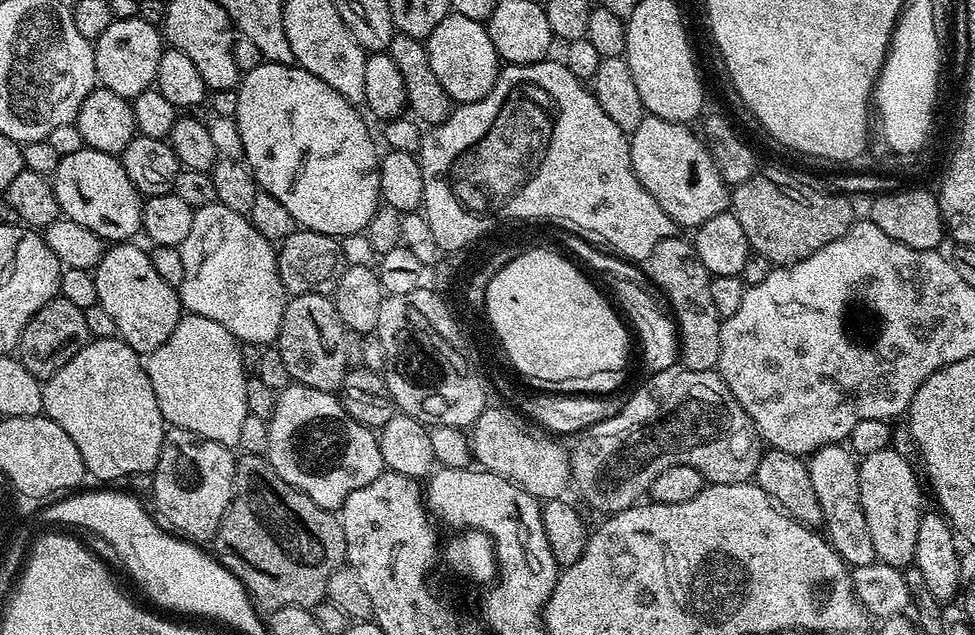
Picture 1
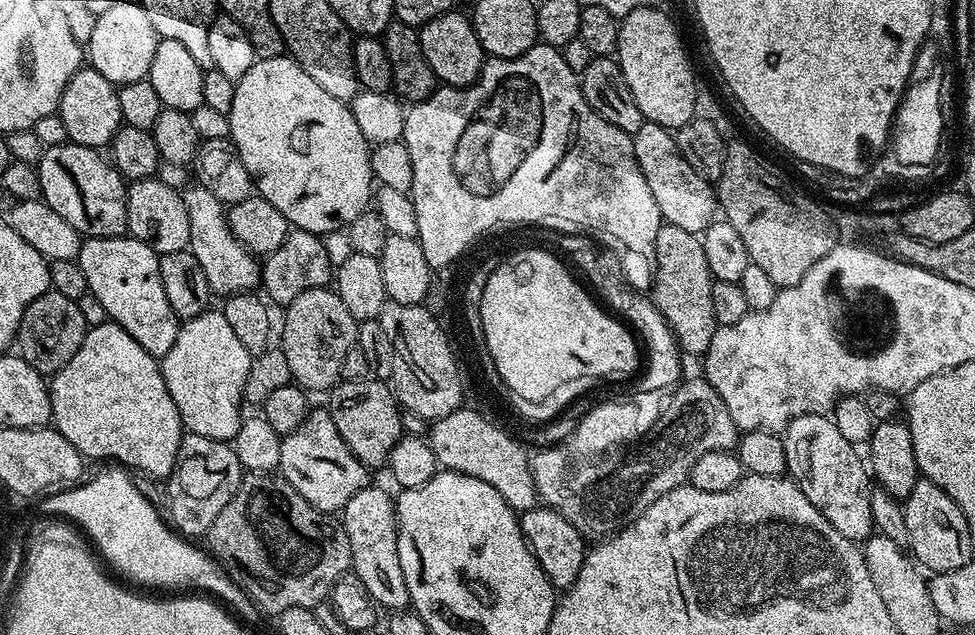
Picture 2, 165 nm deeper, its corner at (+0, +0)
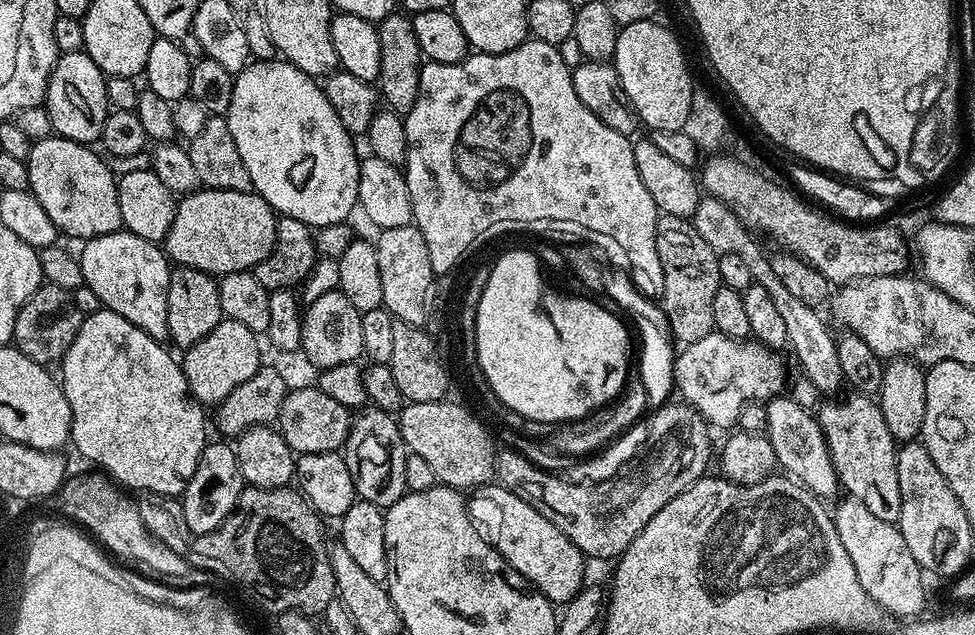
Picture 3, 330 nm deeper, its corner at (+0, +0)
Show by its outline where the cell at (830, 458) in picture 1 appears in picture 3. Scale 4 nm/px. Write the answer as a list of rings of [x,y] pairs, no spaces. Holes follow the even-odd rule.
[[[784,394],[772,397],[765,403],[765,408],[768,426],[766,435],[774,449],[777,465],[821,499],[827,500],[839,492],[838,476],[817,417]]]

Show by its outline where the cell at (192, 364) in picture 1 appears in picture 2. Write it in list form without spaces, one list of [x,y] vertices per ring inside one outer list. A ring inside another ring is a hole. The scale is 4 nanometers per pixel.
[[[209,310],[183,321],[174,346],[159,357],[159,362],[166,390],[178,406],[181,425],[193,436],[232,441],[242,419],[240,404],[252,356],[226,322],[223,311]]]

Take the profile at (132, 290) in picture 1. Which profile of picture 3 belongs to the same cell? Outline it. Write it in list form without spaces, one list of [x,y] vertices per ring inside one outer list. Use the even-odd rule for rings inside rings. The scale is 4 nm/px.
[[[127,230],[102,234],[92,240],[85,240],[82,247],[84,249],[78,252],[78,259],[82,266],[83,287],[94,290],[94,294],[98,294],[103,307],[109,308],[114,314],[122,314],[126,322],[134,322],[134,326],[150,334],[150,338],[161,342],[167,341],[166,294],[170,282],[170,261],[163,247],[146,238],[138,238],[138,234]]]

